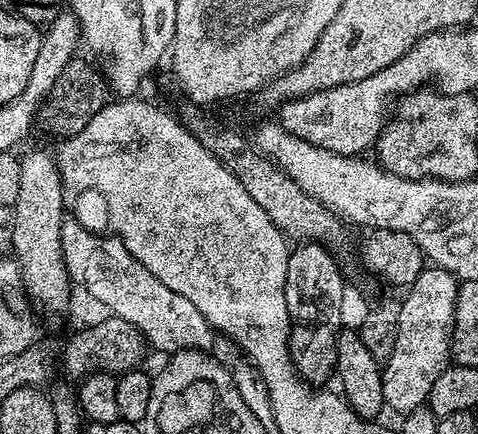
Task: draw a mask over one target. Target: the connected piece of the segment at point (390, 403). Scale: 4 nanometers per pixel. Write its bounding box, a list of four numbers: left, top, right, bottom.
[382,266,460,414]

